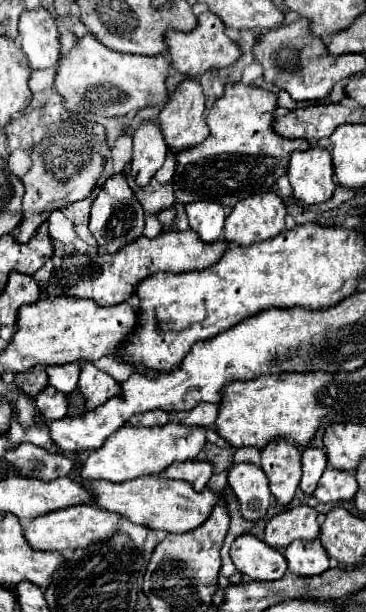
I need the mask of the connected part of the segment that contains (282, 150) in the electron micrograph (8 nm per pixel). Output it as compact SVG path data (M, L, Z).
M242 82L226 84L222 98L208 110L210 136L200 146L184 150L184 170L178 170L174 176L176 188L196 192L204 200L220 200L224 196L242 200L250 194L270 190L288 172L290 154L310 148L310 142L282 138L274 130L276 106L276 94L264 88Z

